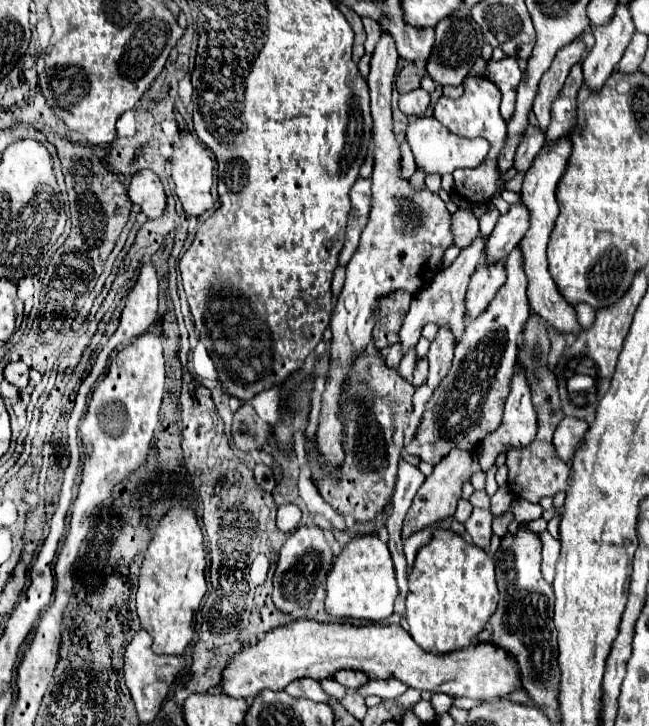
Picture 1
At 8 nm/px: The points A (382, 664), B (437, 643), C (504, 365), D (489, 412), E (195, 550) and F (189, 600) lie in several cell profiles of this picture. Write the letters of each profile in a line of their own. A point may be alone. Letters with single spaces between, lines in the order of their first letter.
A
B
C D
E F

